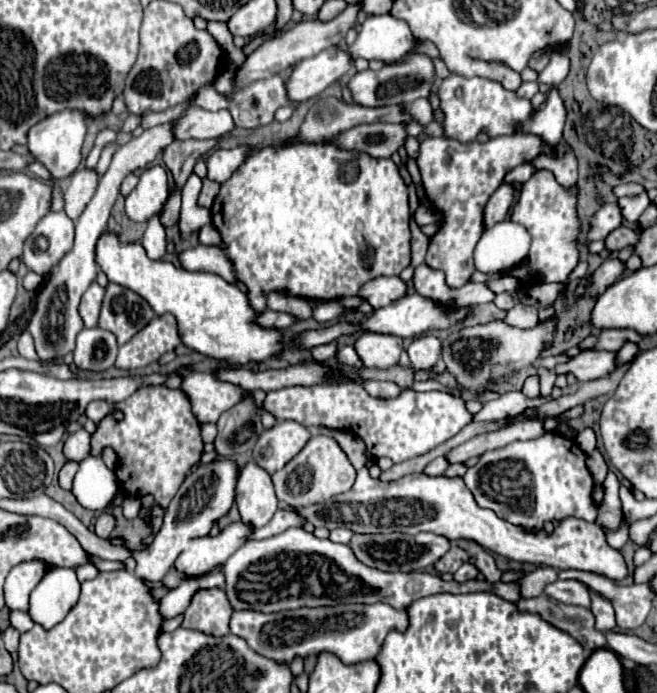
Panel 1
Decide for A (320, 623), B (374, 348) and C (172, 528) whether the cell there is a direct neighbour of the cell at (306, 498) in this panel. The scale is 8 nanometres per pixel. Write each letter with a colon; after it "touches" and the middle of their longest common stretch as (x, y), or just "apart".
A: apart
B: apart
C: apart

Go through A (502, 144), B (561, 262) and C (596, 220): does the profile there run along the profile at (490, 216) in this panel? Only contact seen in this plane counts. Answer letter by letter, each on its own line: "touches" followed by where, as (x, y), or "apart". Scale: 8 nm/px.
A: touches (488, 201)
B: touches (513, 203)
C: apart

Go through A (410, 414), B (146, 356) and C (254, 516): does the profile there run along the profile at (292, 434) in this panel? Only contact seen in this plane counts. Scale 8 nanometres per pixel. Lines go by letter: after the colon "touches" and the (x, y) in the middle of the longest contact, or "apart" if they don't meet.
A: touches (298, 421)
B: apart
C: touches (261, 467)

